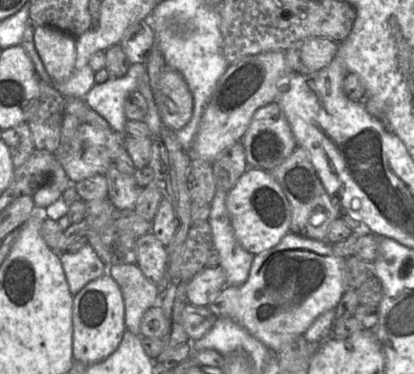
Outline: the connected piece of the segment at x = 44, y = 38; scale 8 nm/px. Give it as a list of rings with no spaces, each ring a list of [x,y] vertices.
[[[35,25],[33,36],[48,75],[57,82],[68,80],[75,71],[77,37],[47,25]]]

